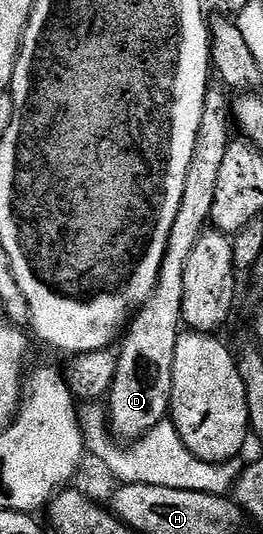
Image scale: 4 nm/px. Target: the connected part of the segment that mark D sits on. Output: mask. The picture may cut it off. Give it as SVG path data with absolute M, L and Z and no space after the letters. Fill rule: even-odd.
M210 86L203 105L203 121L199 121L199 133L195 137L195 149L191 152L191 165L187 165L187 181L183 181L183 199L179 201L175 223L171 225L157 284L151 297L147 297L145 304L129 320L119 339L117 368L107 396L107 422L117 441L141 438L170 414L173 354L175 341L183 327L183 273L187 257L191 257L191 249L195 249L207 229L211 201L215 199L215 185L219 181L219 168L223 166L223 156L231 142L231 99L224 93L220 86Z

